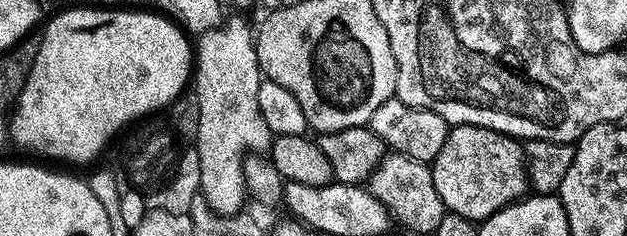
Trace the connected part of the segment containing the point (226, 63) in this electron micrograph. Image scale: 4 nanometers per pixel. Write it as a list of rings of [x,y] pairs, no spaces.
[[[242,16],[232,17],[235,17],[232,21],[224,20],[218,27],[198,34],[197,44],[193,49],[193,92],[197,95],[201,107],[201,123],[193,142],[201,163],[199,191],[211,212],[219,214],[223,219],[234,217],[244,208],[243,200],[248,200],[249,180],[247,181],[246,175],[243,174],[245,158],[250,153],[259,155],[270,150],[273,140],[269,127],[265,127],[265,119],[261,119],[261,107],[257,107],[257,87],[261,80],[261,70],[255,50],[253,29],[239,18]]]

